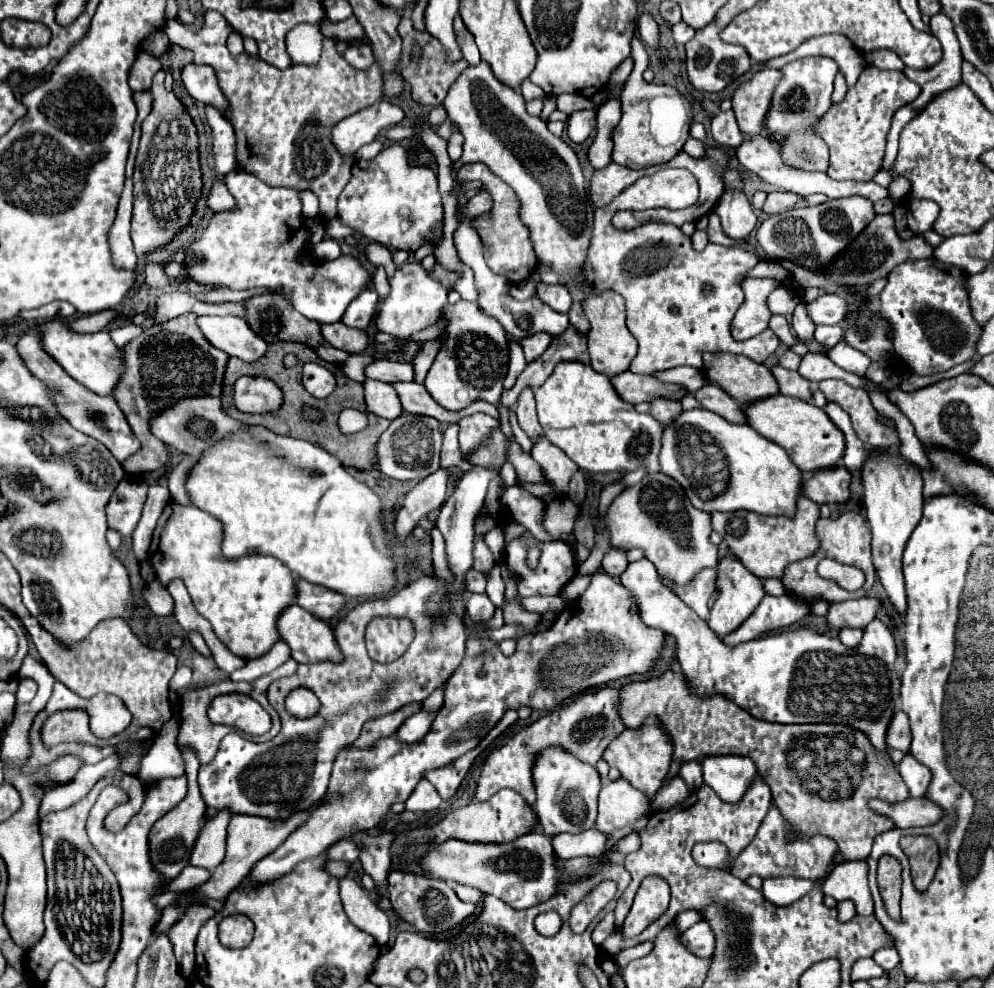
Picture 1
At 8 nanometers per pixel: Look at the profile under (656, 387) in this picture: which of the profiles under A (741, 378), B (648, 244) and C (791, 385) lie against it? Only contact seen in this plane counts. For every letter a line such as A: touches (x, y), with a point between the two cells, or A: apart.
A: apart
B: touches (639, 372)
C: apart

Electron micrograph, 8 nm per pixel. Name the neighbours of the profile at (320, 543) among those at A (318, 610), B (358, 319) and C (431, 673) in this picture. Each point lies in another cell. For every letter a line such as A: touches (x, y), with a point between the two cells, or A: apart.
A: touches (322, 587)
B: apart
C: touches (377, 597)

